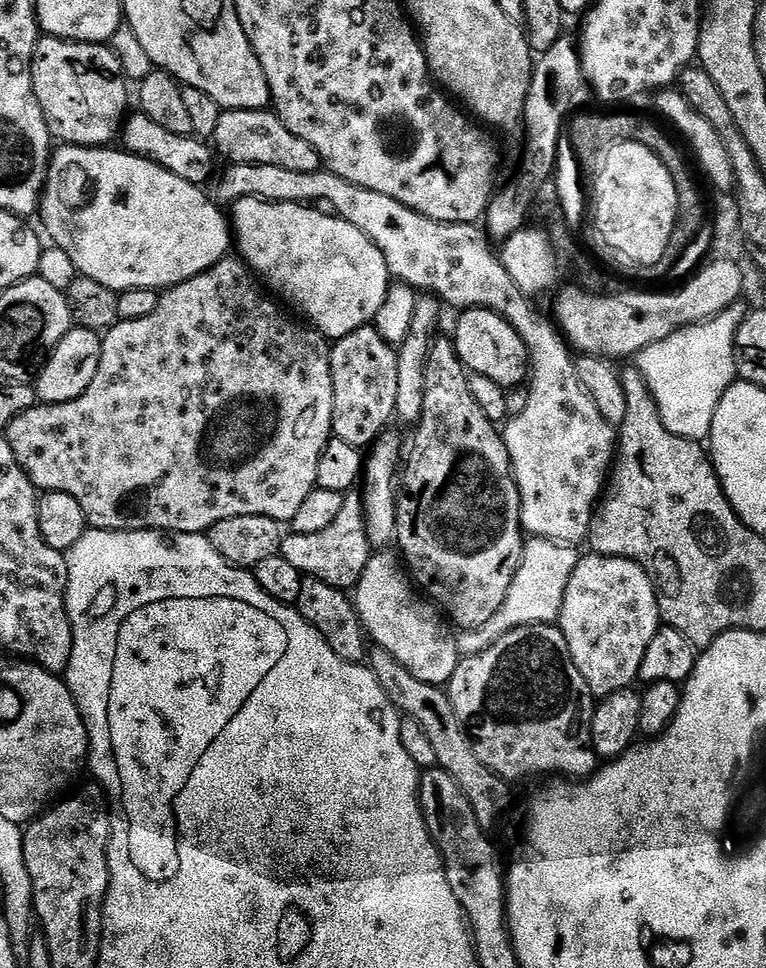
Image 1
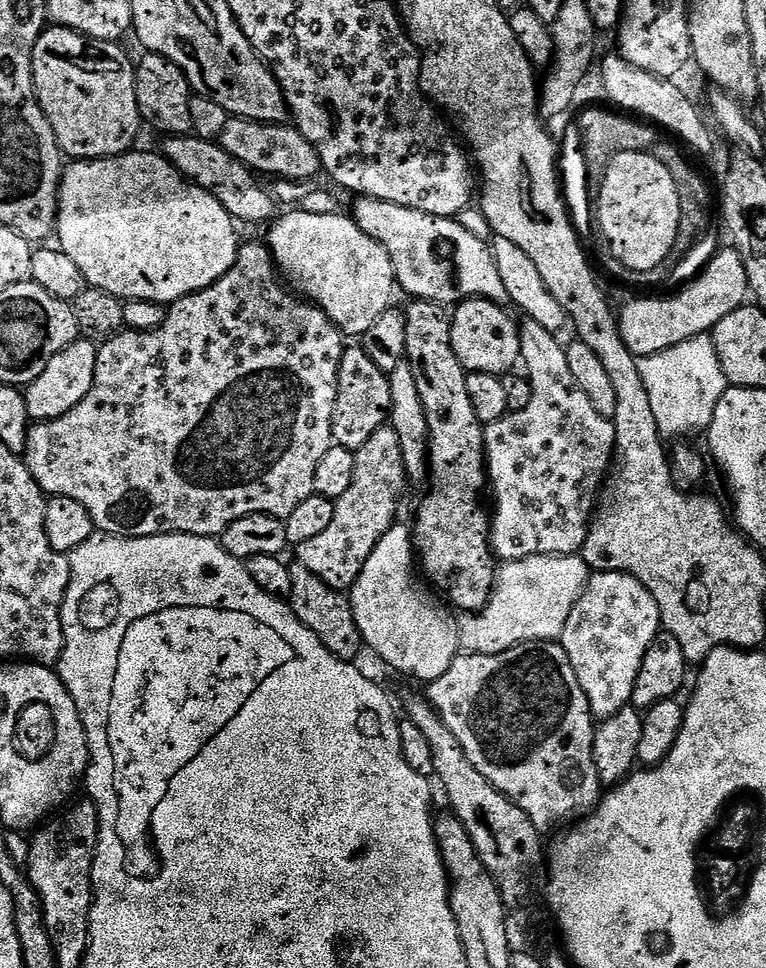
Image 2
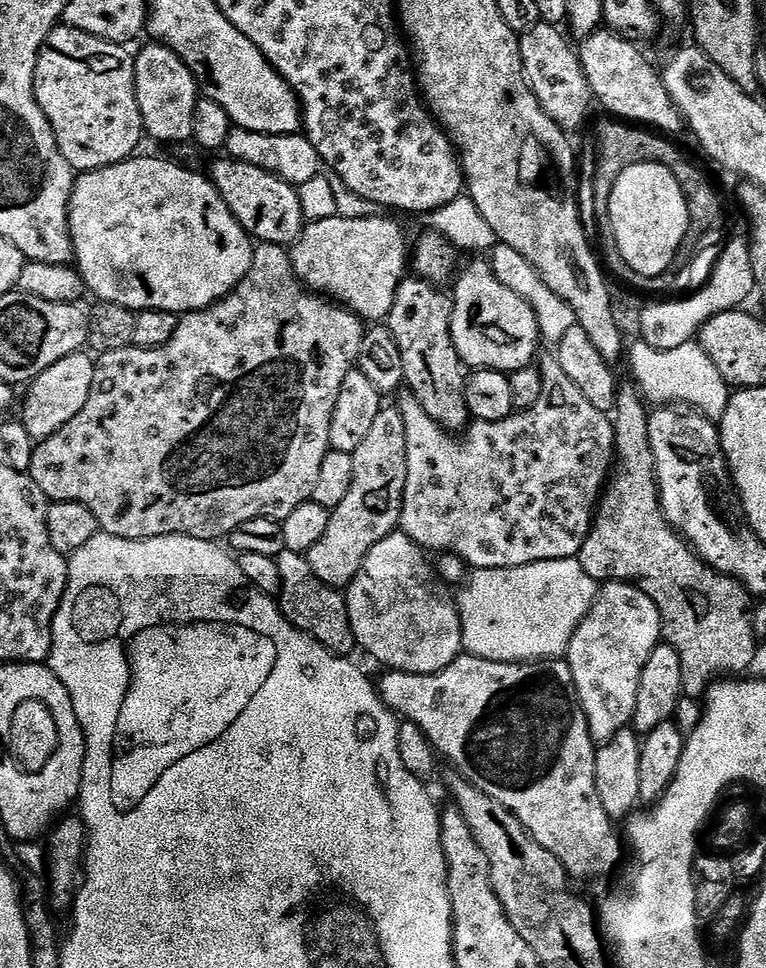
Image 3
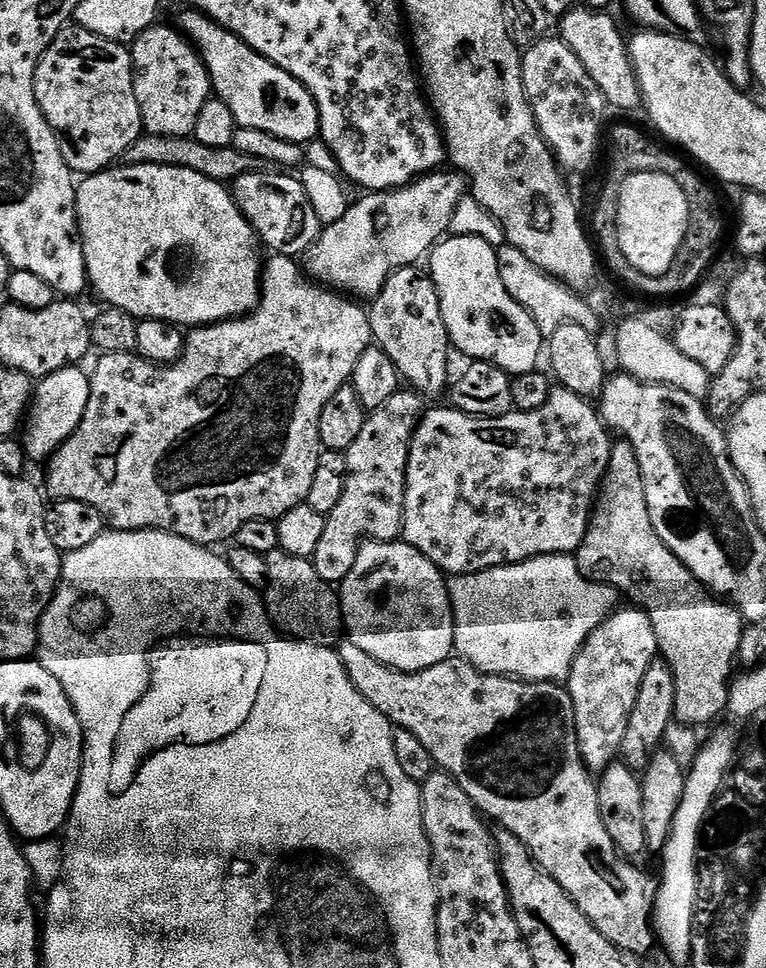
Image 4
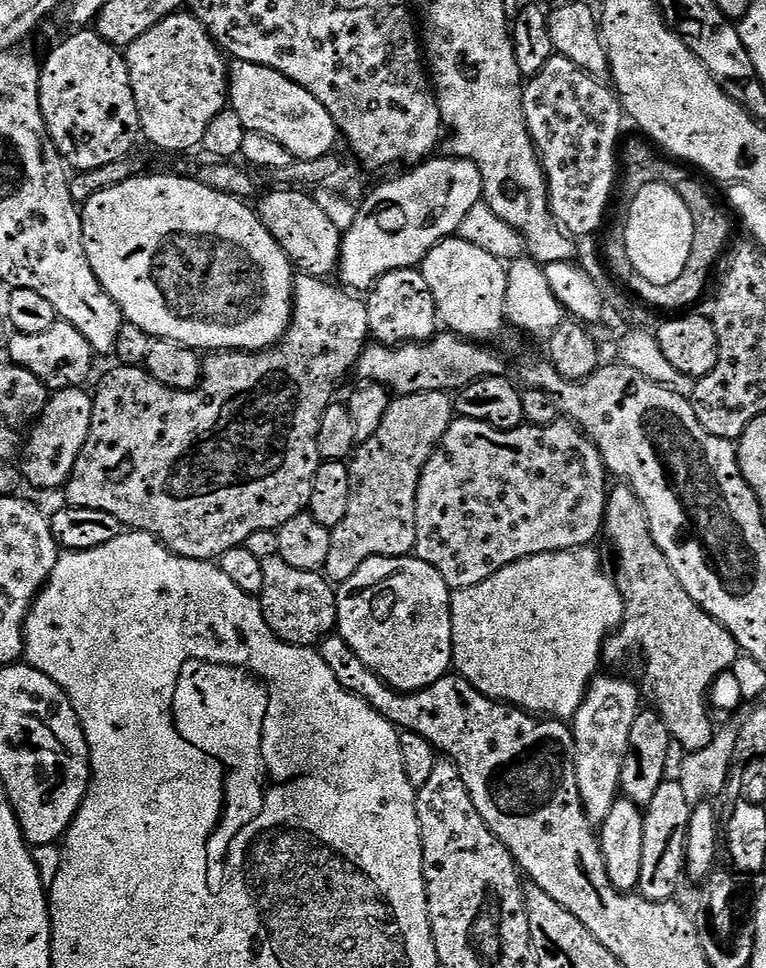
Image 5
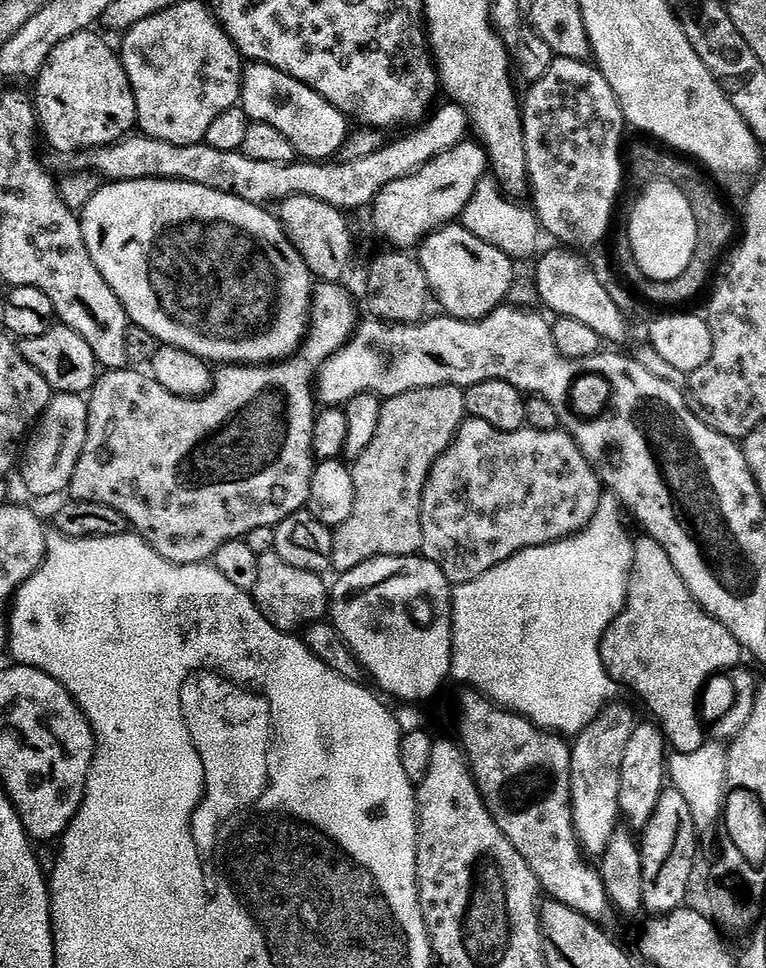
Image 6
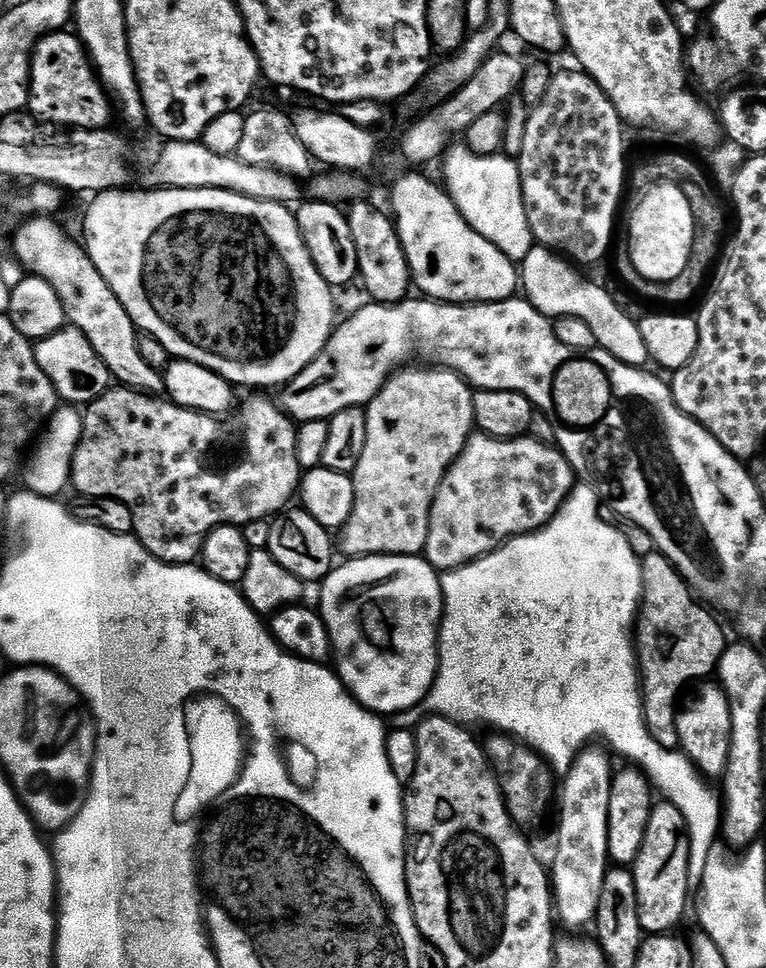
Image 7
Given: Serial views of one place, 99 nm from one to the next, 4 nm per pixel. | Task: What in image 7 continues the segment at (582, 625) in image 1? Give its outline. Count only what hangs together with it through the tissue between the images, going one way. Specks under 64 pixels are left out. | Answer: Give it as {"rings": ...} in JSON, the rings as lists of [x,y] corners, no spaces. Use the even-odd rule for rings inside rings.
{"rings":[[[597,746],[585,747],[584,751],[576,757],[572,763],[572,769],[567,772],[562,780],[562,791],[558,796],[558,812],[560,808],[560,837],[556,840],[556,861],[553,862],[552,868],[550,864],[550,883],[554,893],[554,912],[564,924],[569,924],[569,929],[580,930],[583,924],[591,925],[596,918],[596,910],[600,907],[600,895],[602,894],[602,886],[604,885],[604,878],[610,871],[610,857],[608,855],[608,811],[610,810],[610,790],[612,789],[612,777],[614,775],[614,767],[612,768],[613,757],[609,755],[603,747],[596,748]]]}

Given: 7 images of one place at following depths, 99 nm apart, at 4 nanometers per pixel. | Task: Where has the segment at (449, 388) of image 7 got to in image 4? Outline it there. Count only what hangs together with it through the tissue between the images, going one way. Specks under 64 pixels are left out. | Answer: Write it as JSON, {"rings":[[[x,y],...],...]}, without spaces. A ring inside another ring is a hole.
{"rings":[[[415,391],[395,392],[383,406],[375,409],[365,419],[358,438],[354,438],[354,442],[348,447],[348,468],[346,467],[342,498],[325,519],[322,542],[318,542],[318,550],[314,557],[316,572],[327,584],[336,586],[344,581],[356,564],[356,554],[365,541],[392,542],[401,535],[404,526],[404,479],[408,473],[408,448],[412,444],[416,425],[420,423],[420,403],[421,397]]]}

